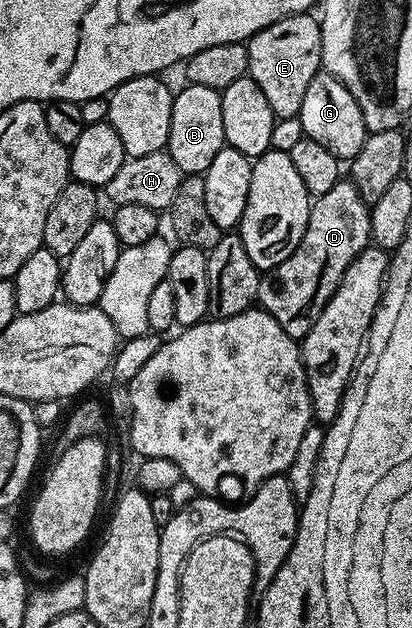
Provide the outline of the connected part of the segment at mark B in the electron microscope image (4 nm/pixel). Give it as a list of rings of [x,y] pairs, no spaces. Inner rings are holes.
[[[185,84],[173,96],[173,107],[171,108],[171,132],[169,133],[169,144],[167,152],[171,160],[181,169],[182,175],[199,174],[204,175],[207,168],[211,168],[211,160],[219,156],[219,152],[225,145],[225,133],[223,132],[223,104],[221,103],[221,91],[215,88],[203,88],[203,84]]]

